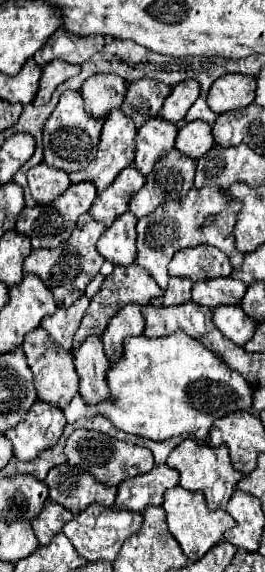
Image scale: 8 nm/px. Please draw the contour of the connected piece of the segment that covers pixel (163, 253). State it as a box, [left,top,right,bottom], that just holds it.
[137,186,243,290]

